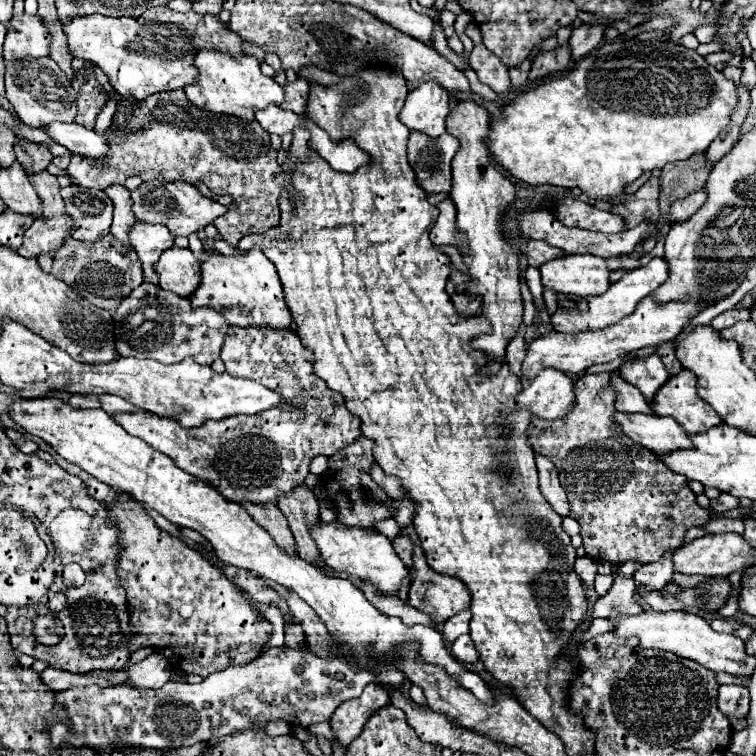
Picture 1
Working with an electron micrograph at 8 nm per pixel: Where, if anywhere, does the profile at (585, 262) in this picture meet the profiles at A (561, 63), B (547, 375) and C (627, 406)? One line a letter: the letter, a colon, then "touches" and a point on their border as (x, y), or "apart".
A: apart
B: apart
C: apart

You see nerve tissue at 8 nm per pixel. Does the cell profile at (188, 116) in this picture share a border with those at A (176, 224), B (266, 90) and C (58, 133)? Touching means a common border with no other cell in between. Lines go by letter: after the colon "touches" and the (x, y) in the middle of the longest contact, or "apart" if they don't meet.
A: touches (170, 181)
B: touches (215, 112)
C: touches (108, 146)

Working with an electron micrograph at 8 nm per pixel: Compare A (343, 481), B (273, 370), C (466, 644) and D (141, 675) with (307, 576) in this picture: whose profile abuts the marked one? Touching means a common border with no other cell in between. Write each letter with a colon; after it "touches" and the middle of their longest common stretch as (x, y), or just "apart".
A: apart
B: touches (176, 463)
C: touches (455, 657)
D: touches (148, 688)

